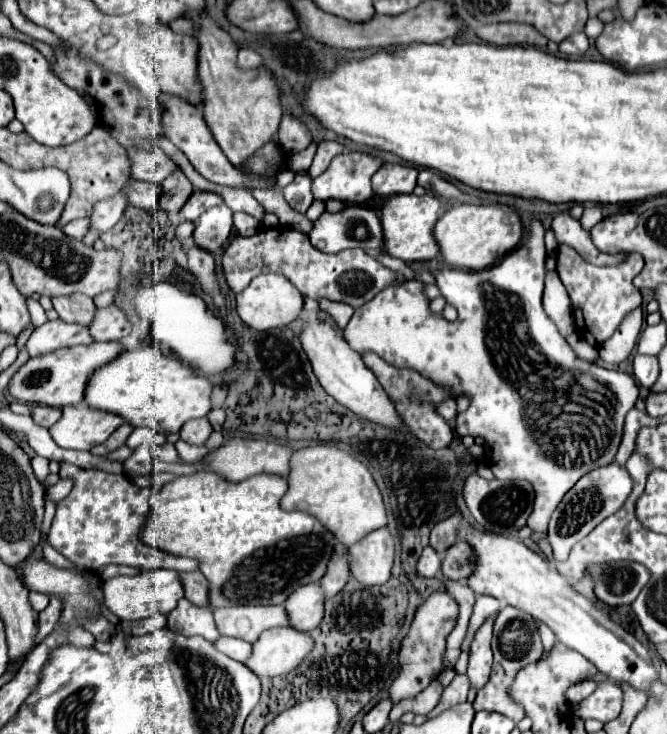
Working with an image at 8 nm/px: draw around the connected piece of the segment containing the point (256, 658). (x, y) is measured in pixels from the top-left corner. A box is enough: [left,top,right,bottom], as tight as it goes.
[244,627,312,677]

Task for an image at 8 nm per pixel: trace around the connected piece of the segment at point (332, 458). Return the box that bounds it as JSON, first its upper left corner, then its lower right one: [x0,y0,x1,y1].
[280,443,386,547]

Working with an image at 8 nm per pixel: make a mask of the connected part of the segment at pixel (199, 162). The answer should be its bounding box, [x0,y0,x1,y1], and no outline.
[158,95,264,187]

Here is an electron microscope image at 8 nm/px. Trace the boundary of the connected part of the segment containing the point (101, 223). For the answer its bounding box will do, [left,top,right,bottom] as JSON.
[90,191,128,233]

